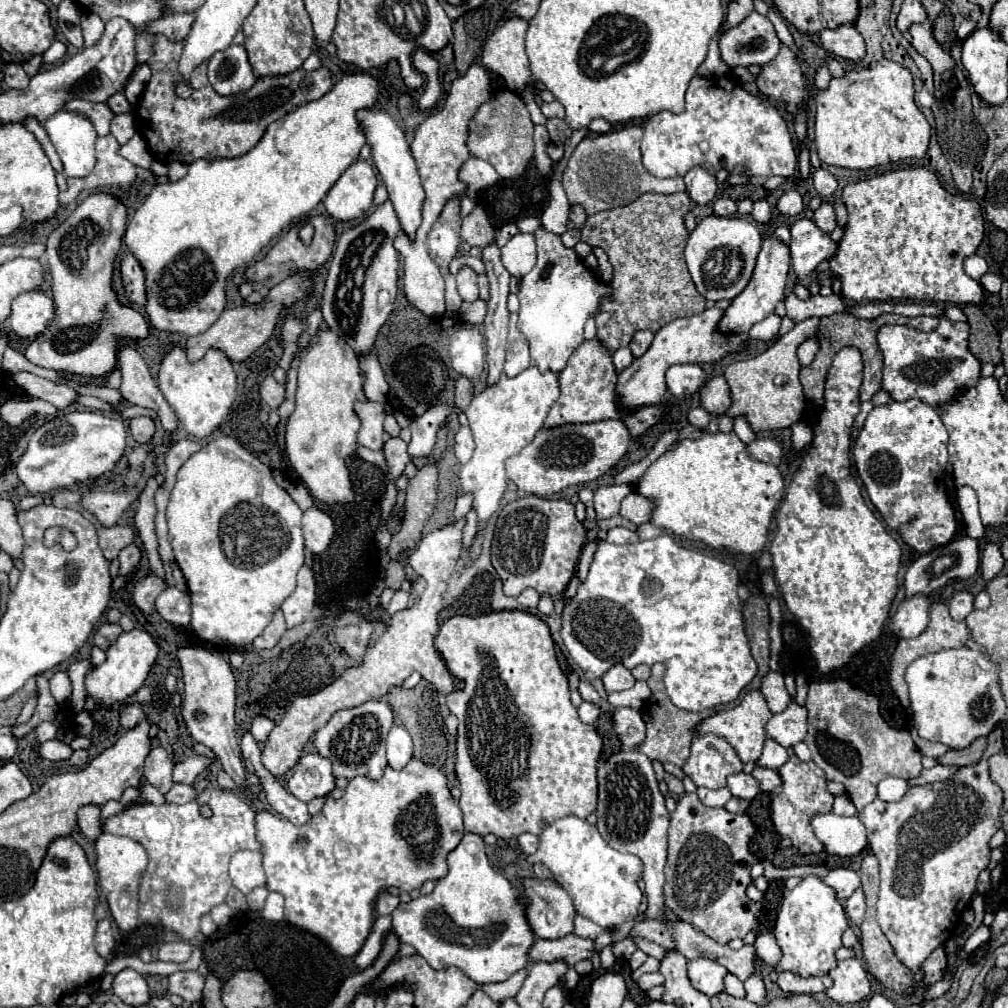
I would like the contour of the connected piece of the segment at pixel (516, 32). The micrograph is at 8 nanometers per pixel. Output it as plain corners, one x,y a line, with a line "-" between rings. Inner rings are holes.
521,17
507,19
505,25
497,27
495,33
483,47
481,59
487,69
501,75
509,91
521,95
531,71
525,53
525,33
529,23

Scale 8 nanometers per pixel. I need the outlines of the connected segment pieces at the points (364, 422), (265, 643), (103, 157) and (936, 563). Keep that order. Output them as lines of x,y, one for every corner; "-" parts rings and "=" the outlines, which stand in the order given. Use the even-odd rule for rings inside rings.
357,401
355,413
361,419
359,443
367,449
379,451
383,447
383,419
391,406
387,403
378,404
369,401
=
277,611
275,617
273,617
273,621
271,621
271,623
267,625
267,629
263,631
263,635
259,635
259,637
253,641
253,647
255,647
255,649
273,649
273,647
279,643
279,639
283,637
285,631
287,631
287,627
285,627
283,613
=
113,135
97,137
97,165
91,175
83,179
67,179
67,191
59,193
59,205
67,207
77,199
83,189
105,189
105,187
119,187
129,189
135,179
135,165
123,159
119,151
119,143
=
957,537
951,543
933,549
931,553
921,555
919,559
915,559
907,573
905,573
905,597
913,597
913,595
929,595
937,589
941,589
947,581
951,579
967,579
971,575
975,575
979,565
979,541
971,539
971,537

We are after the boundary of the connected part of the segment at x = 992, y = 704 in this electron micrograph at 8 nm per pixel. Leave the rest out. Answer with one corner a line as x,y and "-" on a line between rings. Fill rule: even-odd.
967,647
959,649
947,649
939,653
931,653
925,657
919,657
907,667
905,681
909,685
909,713
915,731
919,737
935,743
943,743
949,749
965,749
969,747
977,737
987,737
997,725
1005,723
1005,699
999,687
997,677
997,665
981,651
973,651

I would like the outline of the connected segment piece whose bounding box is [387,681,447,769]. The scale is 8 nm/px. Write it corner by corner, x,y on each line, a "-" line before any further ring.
427,681
419,683
415,689
393,687
387,695
387,701
393,713
403,721
403,727
413,737
413,745
415,745
413,757
417,757
419,761
425,761
427,765
437,765
437,769
441,769
447,759
447,739
443,731
443,719
439,715
439,703
437,703
435,689

